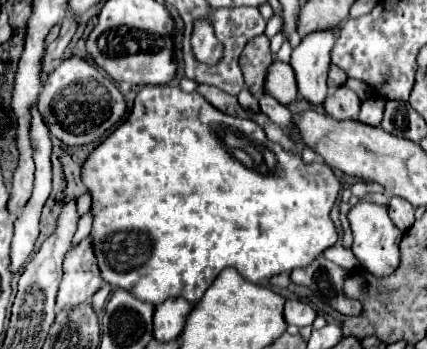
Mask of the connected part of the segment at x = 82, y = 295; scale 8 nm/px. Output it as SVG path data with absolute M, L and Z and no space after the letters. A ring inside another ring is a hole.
M90 236L68 250L64 258L64 278L56 298L58 308L72 308L88 302L102 286L102 276L92 250Z

